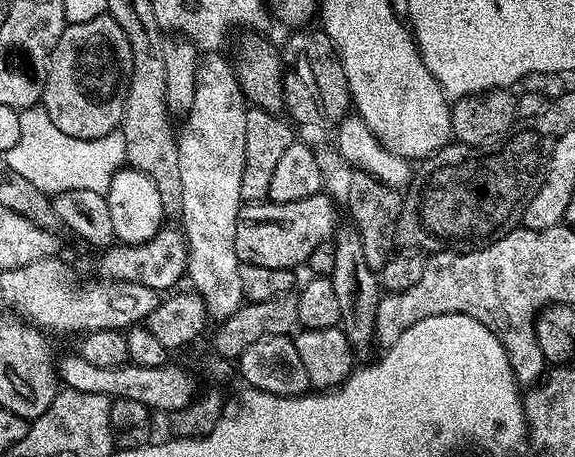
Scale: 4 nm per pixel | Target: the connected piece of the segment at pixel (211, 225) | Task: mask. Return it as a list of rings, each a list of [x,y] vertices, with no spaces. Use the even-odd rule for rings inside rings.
[[[215,52],[203,59],[196,75],[192,119],[178,134],[182,192],[178,205],[184,212],[182,229],[188,239],[191,285],[203,295],[213,319],[230,317],[246,299],[242,292],[238,252],[234,248],[242,205],[242,172],[246,164],[246,116],[250,106],[236,78],[236,67]]]

